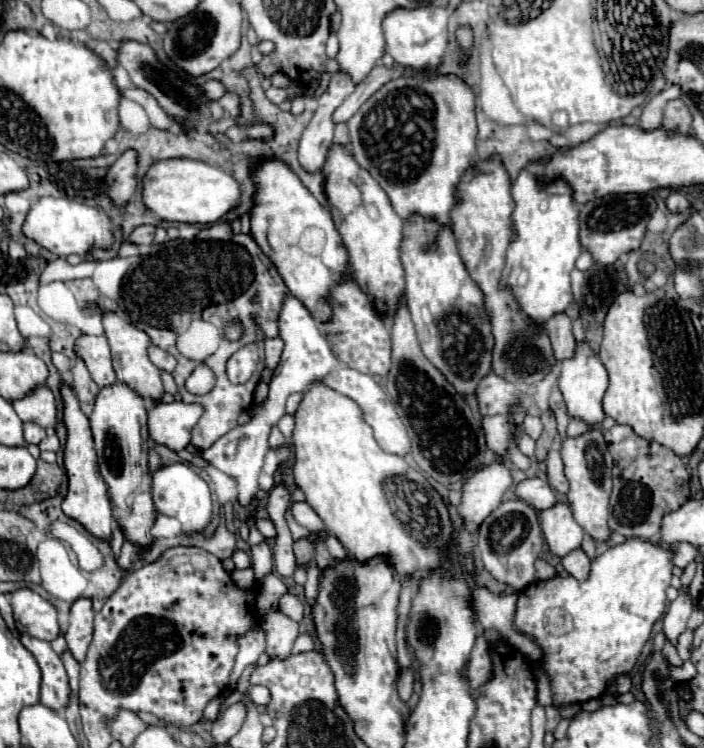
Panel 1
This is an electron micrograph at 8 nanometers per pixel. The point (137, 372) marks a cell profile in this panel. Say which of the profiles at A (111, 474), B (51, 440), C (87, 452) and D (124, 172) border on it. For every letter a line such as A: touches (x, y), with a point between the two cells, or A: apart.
A: touches (132, 388)
B: apart
C: apart
D: apart

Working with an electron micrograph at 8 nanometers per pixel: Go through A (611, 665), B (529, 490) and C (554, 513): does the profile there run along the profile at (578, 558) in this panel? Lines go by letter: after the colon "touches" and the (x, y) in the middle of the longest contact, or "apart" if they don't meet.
A: touches (586, 577)
B: apart
C: touches (569, 552)

